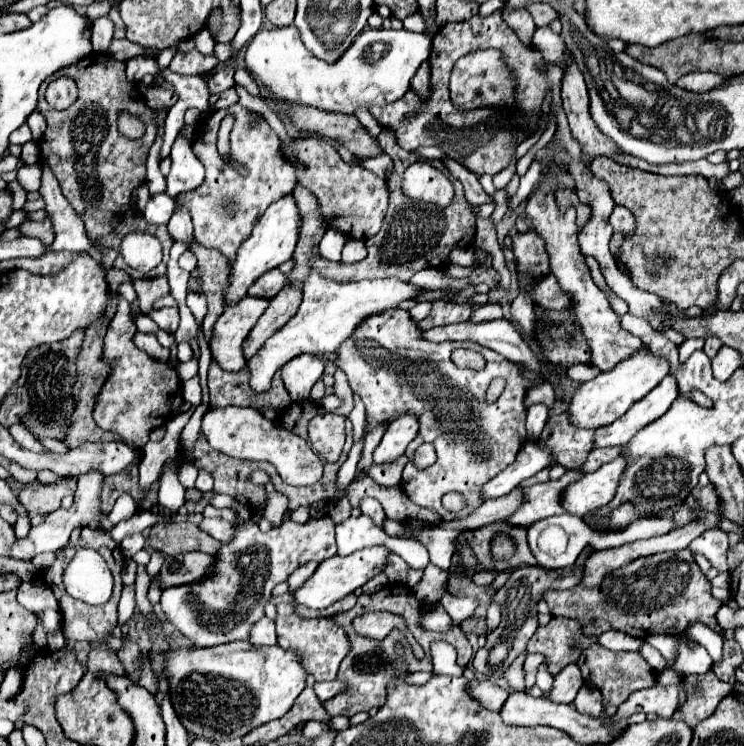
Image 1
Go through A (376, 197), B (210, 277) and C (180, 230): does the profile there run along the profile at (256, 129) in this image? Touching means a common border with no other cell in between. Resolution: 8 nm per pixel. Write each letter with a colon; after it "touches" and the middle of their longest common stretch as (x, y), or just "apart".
A: touches (296, 175)
B: touches (217, 250)
C: touches (190, 219)

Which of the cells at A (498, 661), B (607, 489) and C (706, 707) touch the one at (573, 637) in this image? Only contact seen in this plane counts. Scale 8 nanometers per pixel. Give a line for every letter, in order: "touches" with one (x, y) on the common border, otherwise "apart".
A: touches (529, 638)
B: apart
C: apart

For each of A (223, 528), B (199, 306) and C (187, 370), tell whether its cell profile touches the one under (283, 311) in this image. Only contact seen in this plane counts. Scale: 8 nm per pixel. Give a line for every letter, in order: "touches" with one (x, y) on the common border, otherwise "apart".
A: apart
B: apart
C: apart

